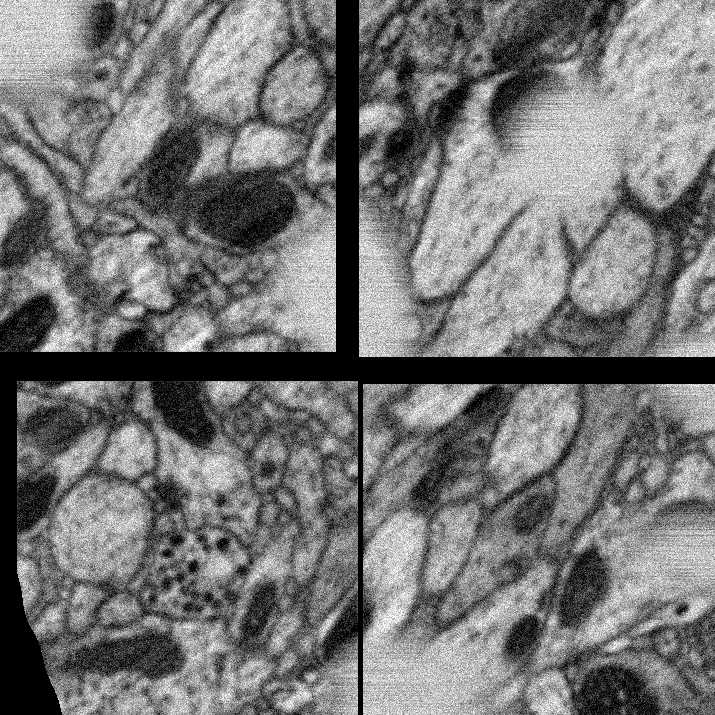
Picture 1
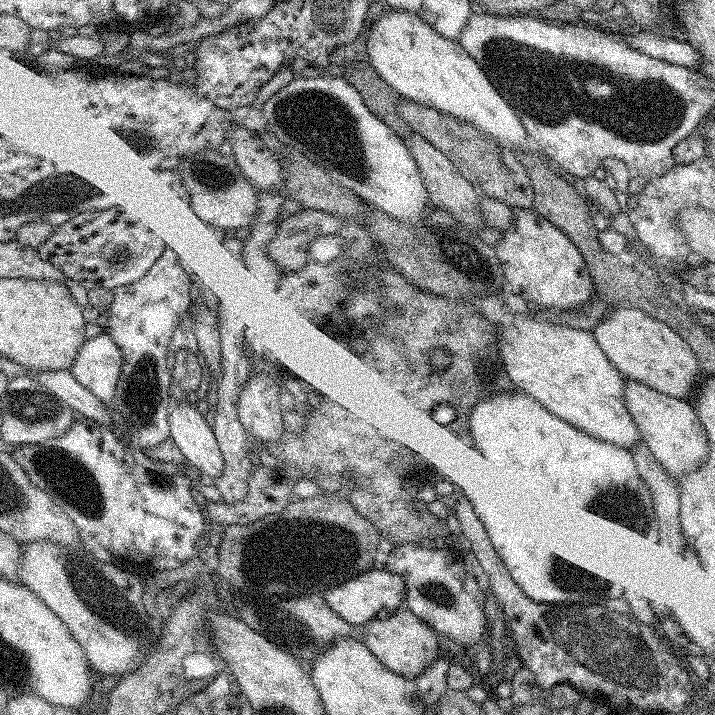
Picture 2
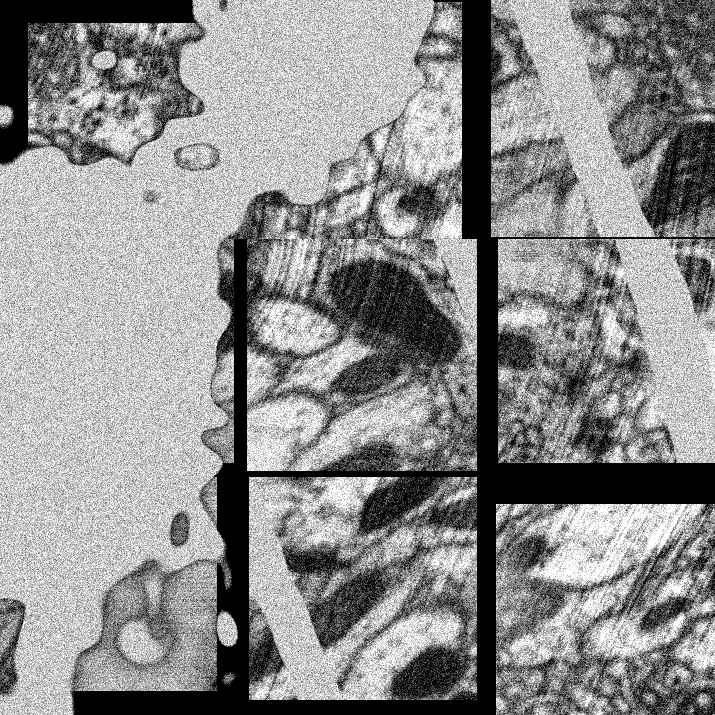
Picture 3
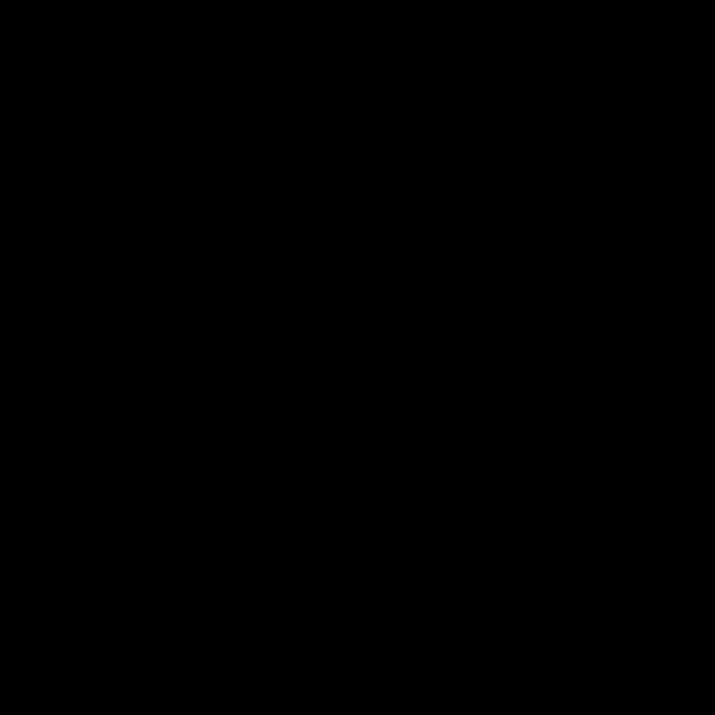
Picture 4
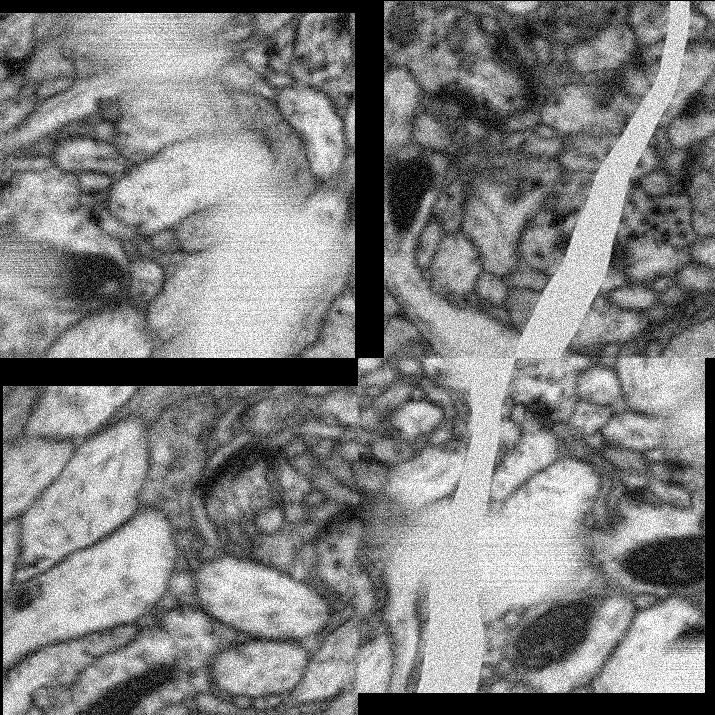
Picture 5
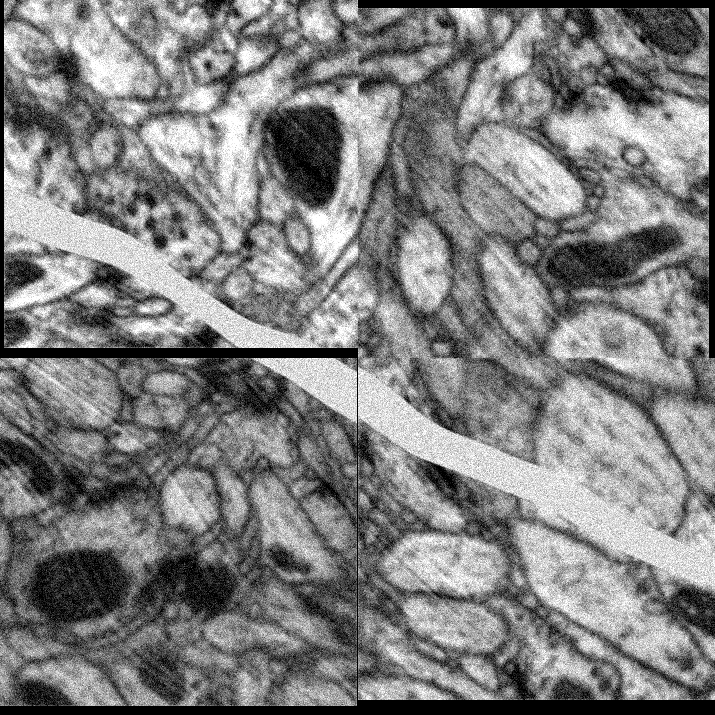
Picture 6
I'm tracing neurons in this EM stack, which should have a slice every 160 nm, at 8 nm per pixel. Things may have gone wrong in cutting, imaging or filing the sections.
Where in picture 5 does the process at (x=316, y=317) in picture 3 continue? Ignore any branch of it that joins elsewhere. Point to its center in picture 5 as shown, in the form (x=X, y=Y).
(x=256, y=600)

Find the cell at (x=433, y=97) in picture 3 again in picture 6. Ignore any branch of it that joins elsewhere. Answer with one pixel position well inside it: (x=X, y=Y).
(x=80, y=394)

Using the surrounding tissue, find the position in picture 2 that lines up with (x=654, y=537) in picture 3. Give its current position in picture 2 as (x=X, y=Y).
(x=503, y=540)

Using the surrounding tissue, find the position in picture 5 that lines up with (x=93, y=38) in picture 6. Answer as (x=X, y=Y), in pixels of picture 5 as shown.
(x=639, y=83)

